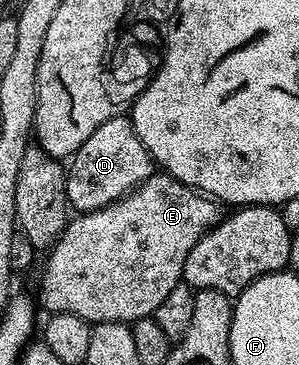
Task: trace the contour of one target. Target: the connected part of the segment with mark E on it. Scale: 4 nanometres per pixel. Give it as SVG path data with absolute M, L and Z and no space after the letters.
M152 175L139 188L133 188L129 194L121 196L116 202L112 202L95 212L84 212L75 215L67 223L66 229L62 232L62 236L57 244L49 249L47 256L50 257L47 258L46 269L42 272L42 285L38 288L38 296L36 295L37 303L41 307L43 304L48 310L47 313L63 312L64 314L76 314L80 318L84 318L91 326L103 324L104 322L130 324L138 319L153 317L156 306L160 306L160 302L164 302L164 298L168 298L169 292L175 286L183 283L182 271L184 270L184 262L188 262L188 254L192 254L192 246L196 246L196 242L200 242L200 238L204 233L215 228L223 215L224 212L220 207L219 201L207 196L206 193L199 192L197 188L189 188L184 182L180 182L168 175Z

